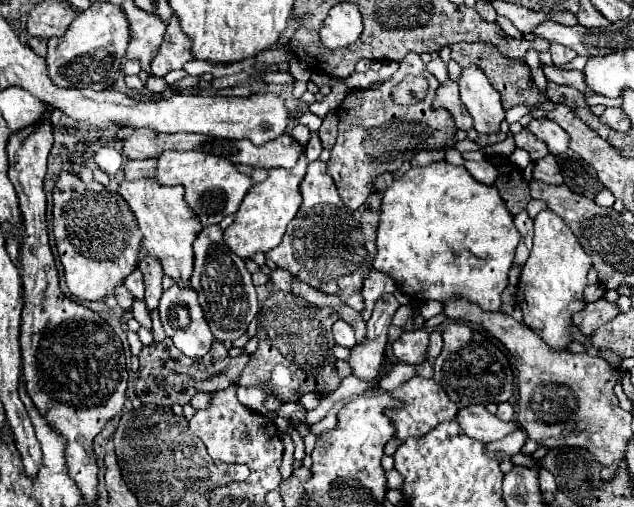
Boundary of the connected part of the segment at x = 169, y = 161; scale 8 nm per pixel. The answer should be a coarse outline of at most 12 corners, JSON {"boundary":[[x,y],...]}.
{"boundary":[[164,152],[156,180],[182,184],[202,226],[236,214],[254,186],[228,158]]}

